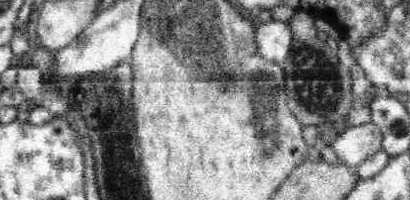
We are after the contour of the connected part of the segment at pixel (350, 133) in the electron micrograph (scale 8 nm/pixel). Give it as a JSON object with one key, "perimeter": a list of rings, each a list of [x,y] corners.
{"perimeter":[[[376,122],[344,130],[330,145],[340,162],[354,168],[383,147],[383,133]]]}

